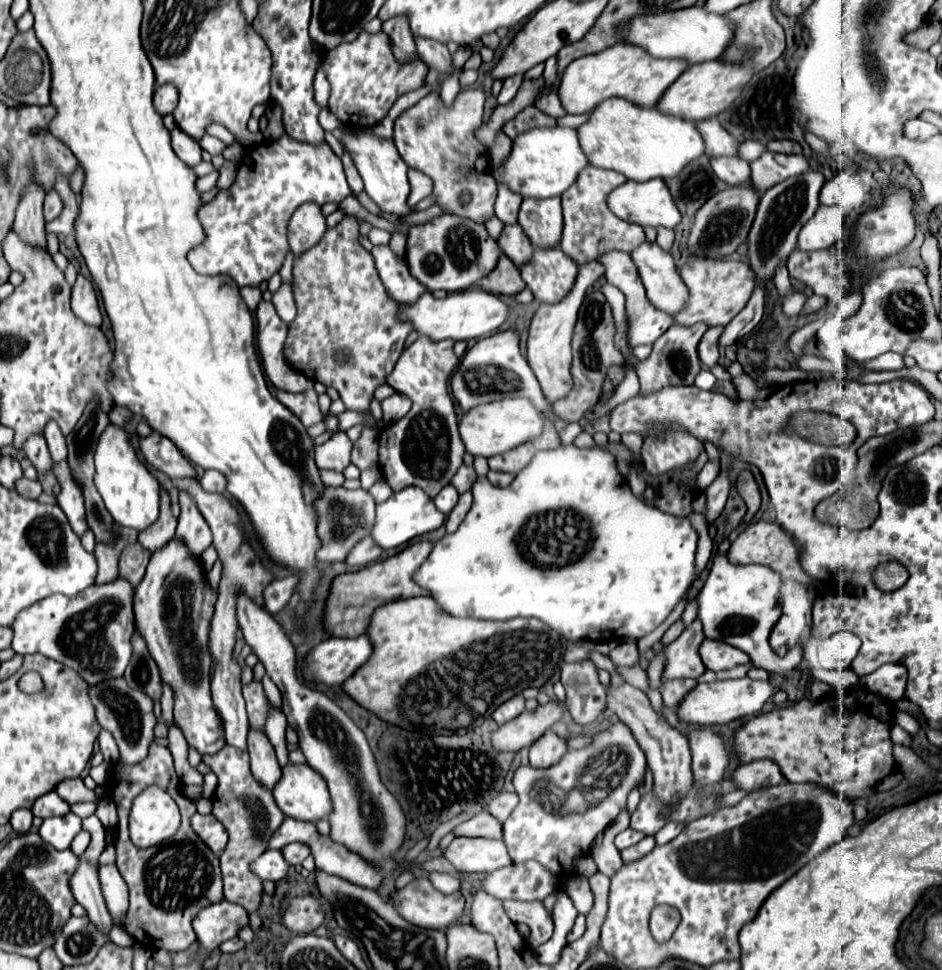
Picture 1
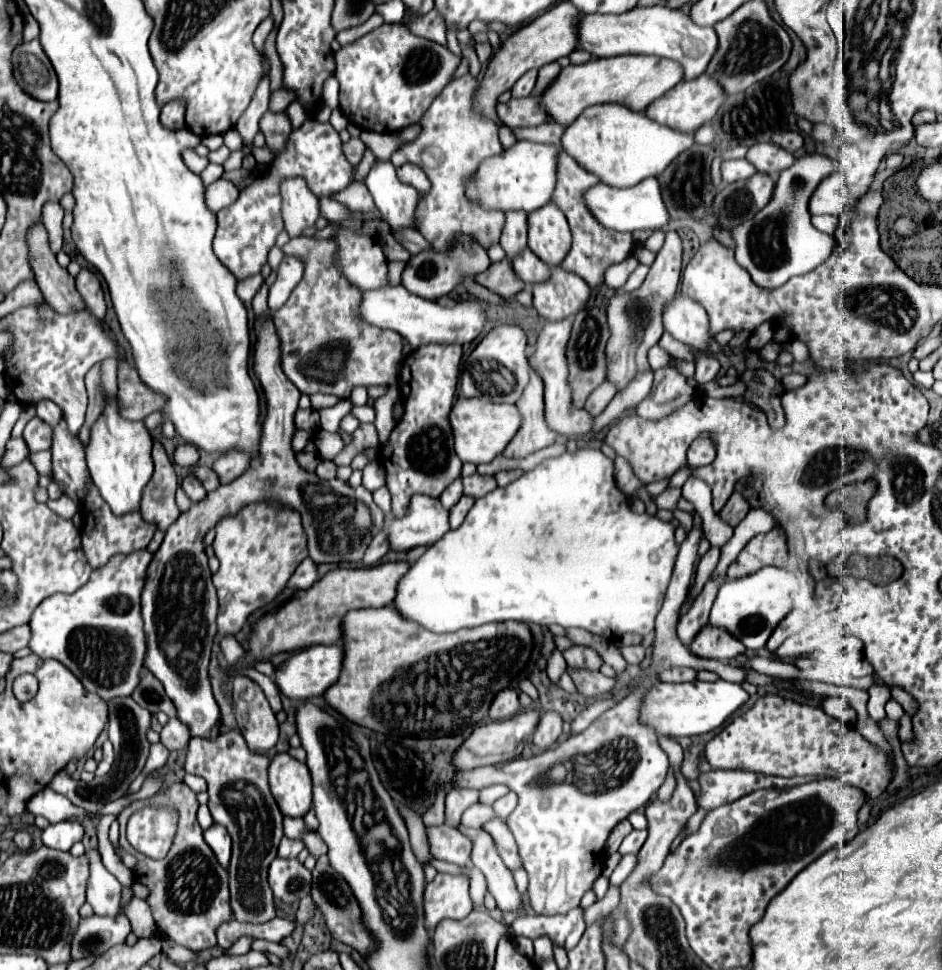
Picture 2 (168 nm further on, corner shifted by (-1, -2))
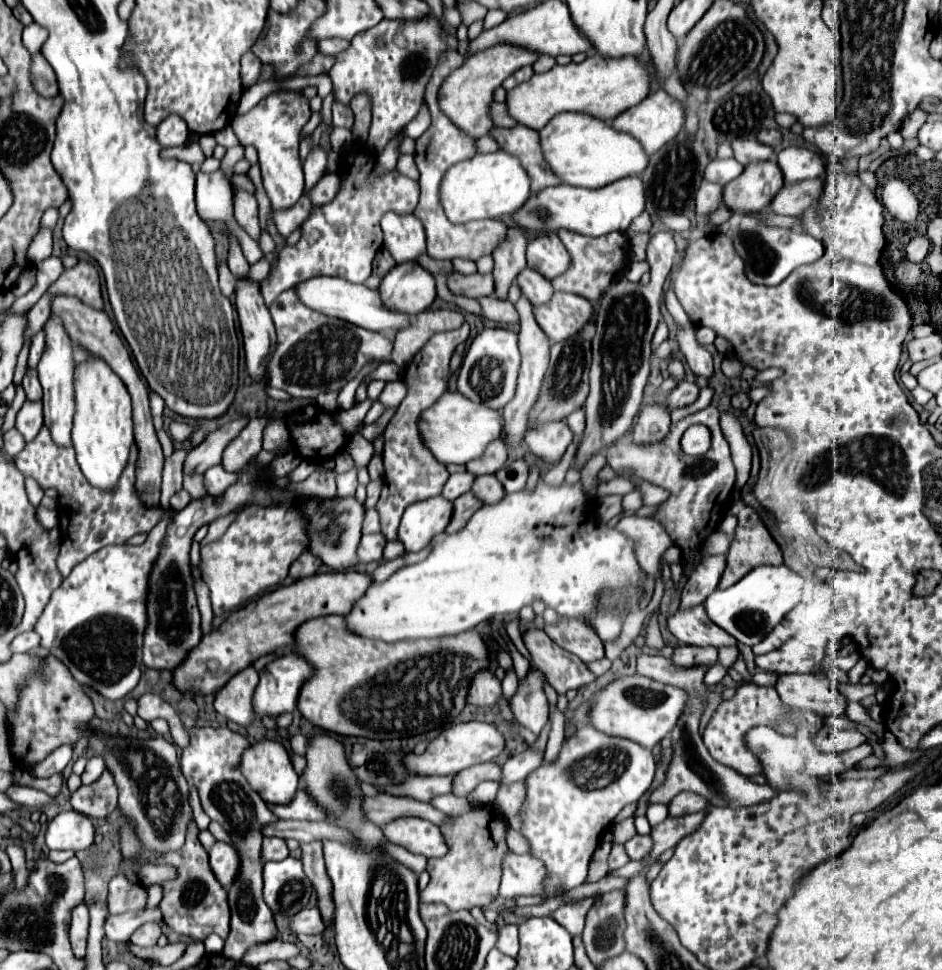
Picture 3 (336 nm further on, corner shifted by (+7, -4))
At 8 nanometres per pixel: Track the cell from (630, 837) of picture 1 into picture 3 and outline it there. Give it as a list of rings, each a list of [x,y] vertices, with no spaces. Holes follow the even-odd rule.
[[[636,834],[636,836],[632,836],[632,838],[624,844],[624,848],[626,848],[626,854],[630,856],[630,860],[640,860],[640,858],[644,858],[646,852],[650,850],[650,844],[652,844],[650,836],[640,836],[640,834]]]

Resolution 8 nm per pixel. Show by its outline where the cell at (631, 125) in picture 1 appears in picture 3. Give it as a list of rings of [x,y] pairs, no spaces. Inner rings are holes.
[[[562,112],[554,116],[554,120],[540,130],[540,136],[550,168],[558,172],[564,184],[572,186],[602,188],[620,178],[638,176],[650,162],[650,154],[644,152],[644,146],[634,140],[634,136],[614,130],[610,122],[582,112]]]

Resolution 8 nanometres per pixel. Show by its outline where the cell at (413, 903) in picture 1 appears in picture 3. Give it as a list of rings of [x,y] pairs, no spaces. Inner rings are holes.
[[[482,806],[470,814],[454,818],[454,828],[442,828],[446,842],[450,844],[450,852],[444,858],[428,860],[430,884],[420,892],[420,900],[424,904],[446,904],[452,912],[470,910],[474,906],[488,908],[488,904],[498,896],[500,886],[500,862],[502,852],[508,850],[504,842],[504,826],[506,822],[492,806]],[[478,852],[486,856],[486,864],[478,860]]]

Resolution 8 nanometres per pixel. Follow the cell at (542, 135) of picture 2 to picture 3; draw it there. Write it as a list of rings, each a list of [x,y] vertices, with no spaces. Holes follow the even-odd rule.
[[[496,44],[492,48],[486,48],[482,52],[472,54],[462,68],[458,68],[456,72],[452,72],[446,82],[440,88],[440,108],[442,112],[458,126],[462,128],[468,136],[476,136],[482,138],[486,134],[490,134],[496,124],[492,122],[490,116],[490,104],[494,102],[494,90],[502,86],[502,82],[514,74],[516,70],[524,68],[524,66],[532,66],[542,54],[528,50],[528,48],[520,48],[516,44]]]

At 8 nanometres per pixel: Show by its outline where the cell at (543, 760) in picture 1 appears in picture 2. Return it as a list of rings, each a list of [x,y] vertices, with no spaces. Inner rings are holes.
[[[542,712],[542,722],[532,734],[532,742],[538,748],[550,748],[562,734],[562,718],[558,712]]]

